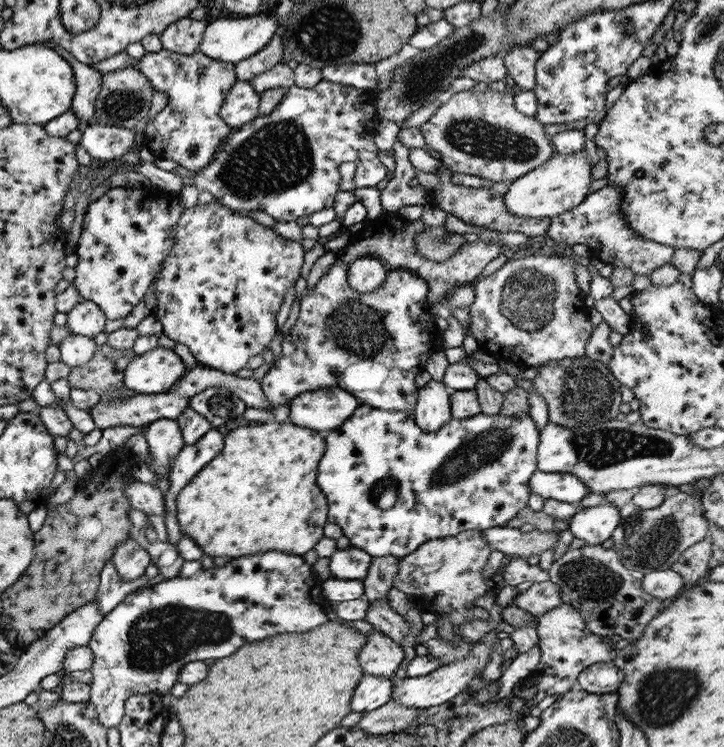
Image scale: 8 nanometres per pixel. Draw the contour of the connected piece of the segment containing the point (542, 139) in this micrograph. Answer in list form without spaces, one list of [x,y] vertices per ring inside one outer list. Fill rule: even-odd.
[[[487,89],[484,92],[481,91],[461,91],[454,94],[447,95],[446,99],[442,102],[440,107],[436,110],[436,113],[432,115],[430,120],[426,124],[420,126],[420,133],[422,133],[422,147],[426,152],[430,152],[432,155],[439,157],[441,162],[450,170],[465,175],[480,177],[484,180],[489,180],[492,183],[511,183],[518,178],[529,174],[531,170],[537,169],[538,166],[544,165],[555,153],[553,145],[550,144],[546,134],[544,132],[544,126],[536,121],[530,115],[521,114],[515,107],[514,98],[510,94],[505,94],[504,91],[498,92],[491,89]]]

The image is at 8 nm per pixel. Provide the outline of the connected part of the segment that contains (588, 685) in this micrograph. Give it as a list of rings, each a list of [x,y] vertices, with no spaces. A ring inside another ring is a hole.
[[[600,662],[588,666],[577,678],[576,688],[592,694],[616,693],[625,677],[624,671],[613,662]]]

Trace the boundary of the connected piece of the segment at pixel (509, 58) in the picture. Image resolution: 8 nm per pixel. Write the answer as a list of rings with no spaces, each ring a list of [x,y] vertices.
[[[517,44],[503,55],[503,61],[507,68],[509,78],[522,91],[533,90],[536,84],[536,63],[540,58],[540,52],[528,44]]]

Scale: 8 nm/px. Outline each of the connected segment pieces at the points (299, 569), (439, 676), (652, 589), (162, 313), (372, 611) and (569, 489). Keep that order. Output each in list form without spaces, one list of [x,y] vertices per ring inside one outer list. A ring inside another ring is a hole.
[[[269,550],[232,558],[228,565],[203,569],[190,578],[164,579],[128,594],[120,605],[106,614],[88,643],[94,654],[89,701],[96,707],[100,725],[106,730],[118,727],[124,716],[123,704],[133,694],[156,693],[165,697],[188,662],[226,658],[246,642],[274,634],[308,632],[326,624],[329,619],[322,584],[323,581],[315,577],[312,566],[304,561],[303,556]]]
[[[475,642],[466,658],[462,658],[462,660],[458,660],[454,664],[448,664],[448,666],[441,666],[426,676],[418,678],[406,677],[400,685],[393,687],[392,701],[396,701],[405,707],[421,708],[421,710],[444,704],[444,702],[454,698],[456,694],[463,692],[471,683],[471,680],[484,671],[489,658],[488,647]]]
[[[671,568],[668,570],[652,570],[644,574],[641,580],[644,593],[662,601],[677,596],[685,590],[683,578]]]
[[[216,200],[206,205],[196,204],[192,208],[184,207],[176,230],[173,248],[166,256],[162,264],[162,270],[155,281],[157,302],[152,315],[161,321],[163,334],[175,340],[175,342],[186,345],[190,349],[199,366],[220,370],[226,374],[235,374],[248,364],[250,358],[261,354],[268,344],[274,340],[274,335],[277,333],[276,314],[283,308],[284,305],[282,303],[289,299],[296,280],[300,278],[300,268],[304,264],[306,252],[301,242],[291,238],[284,238],[274,229],[259,224],[241,211],[226,208],[226,206],[222,206]]]
[[[388,599],[369,603],[365,620],[399,645],[408,636],[409,625],[390,607]]]
[[[537,470],[528,483],[533,494],[572,505],[582,500],[589,492],[589,488],[578,476],[568,472],[547,473]]]

